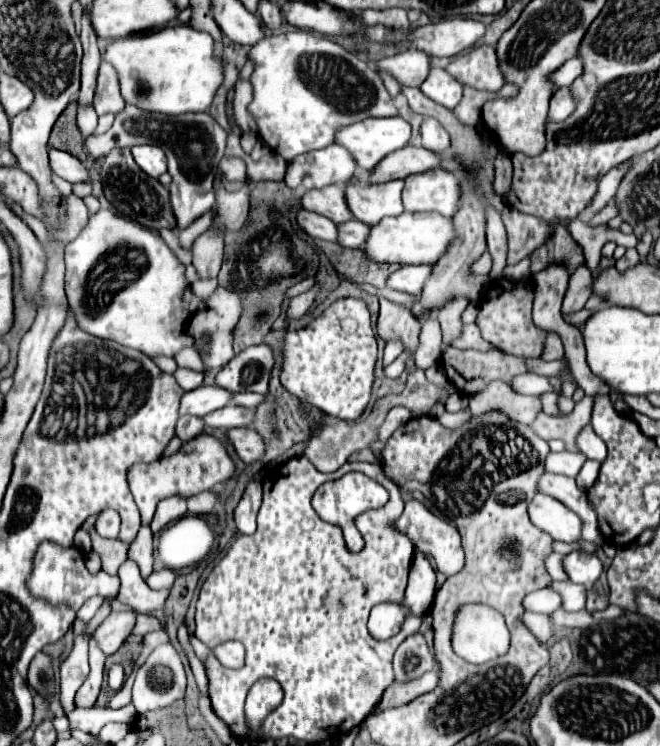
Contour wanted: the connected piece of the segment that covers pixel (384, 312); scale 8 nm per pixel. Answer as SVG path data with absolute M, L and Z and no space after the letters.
M379 298L381 310L377 320L377 332L383 340L401 338L405 342L405 350L415 350L419 344L419 320L411 312L411 308L399 306L387 298Z

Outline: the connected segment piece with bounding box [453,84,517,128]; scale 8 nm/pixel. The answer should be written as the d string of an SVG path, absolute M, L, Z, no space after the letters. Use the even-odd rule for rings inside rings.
M505 84L501 88L501 92L481 92L481 90L473 90L465 86L465 94L463 100L459 102L459 106L453 110L453 114L457 116L457 120L469 128L477 128L481 122L481 106L485 102L485 98L497 98L497 96L513 96L517 94L517 90L513 90L513 86Z

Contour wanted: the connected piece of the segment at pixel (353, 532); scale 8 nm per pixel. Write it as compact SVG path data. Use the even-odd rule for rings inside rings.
M341 528L341 530L343 530L343 536L345 536L345 542L347 542L349 550L353 550L353 552L361 550L363 538L361 538L361 534L357 532L357 528Z

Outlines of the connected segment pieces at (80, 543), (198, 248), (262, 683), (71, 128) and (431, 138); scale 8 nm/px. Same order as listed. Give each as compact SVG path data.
M79 528L77 534L75 534L75 546L77 546L79 550L83 550L85 554L91 552L91 538L89 538L89 534L87 534L83 528Z
M203 232L193 244L193 266L201 280L217 278L223 262L223 236Z
M259 680L247 696L245 702L245 716L247 716L247 724L251 728L257 728L263 718L275 710L283 700L283 690L281 684L275 680Z
M71 102L65 108L65 114L61 114L61 118L55 122L53 134L49 138L49 146L57 148L57 150L65 150L65 152L77 156L81 162L85 162L87 156L83 152L83 136L79 132L75 114L77 114L77 104Z
M425 118L423 120L421 136L423 136L423 148L427 148L435 154L445 154L451 146L449 132L435 118Z

